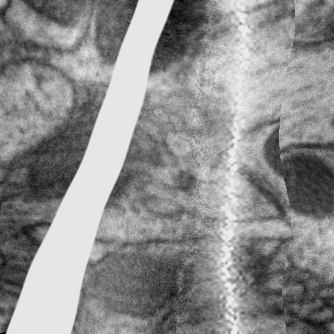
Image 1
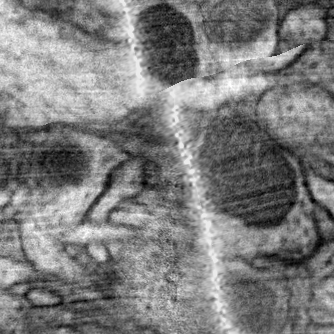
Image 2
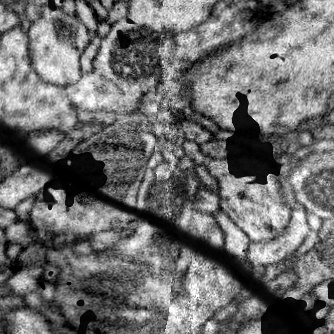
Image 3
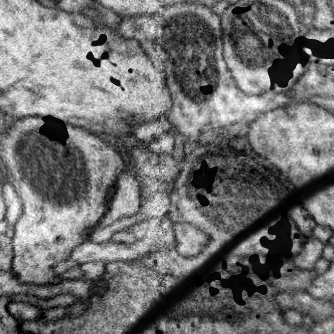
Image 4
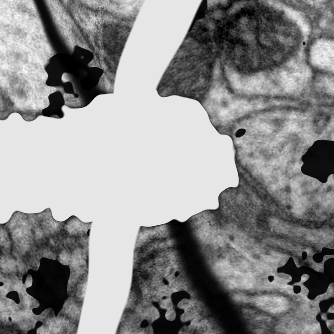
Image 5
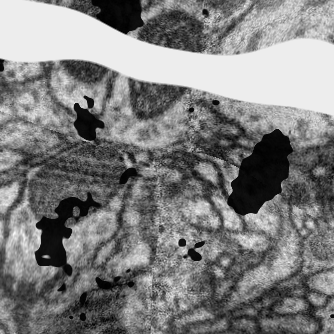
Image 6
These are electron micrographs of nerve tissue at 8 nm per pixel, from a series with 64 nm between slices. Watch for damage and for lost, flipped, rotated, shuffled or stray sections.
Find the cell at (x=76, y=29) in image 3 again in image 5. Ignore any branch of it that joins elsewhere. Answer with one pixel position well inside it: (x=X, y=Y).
(x=281, y=71)

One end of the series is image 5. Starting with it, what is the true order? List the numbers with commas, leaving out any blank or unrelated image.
5, 1, 4, 2, 6, 3

